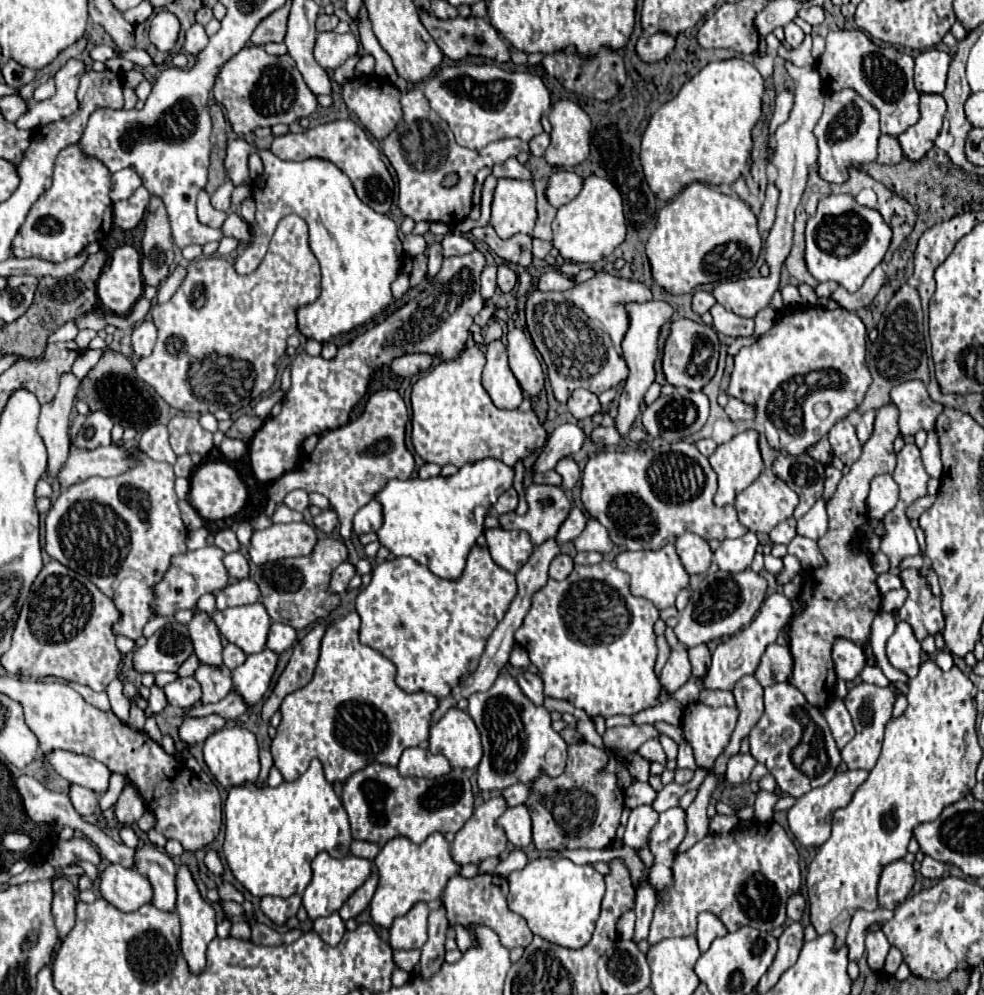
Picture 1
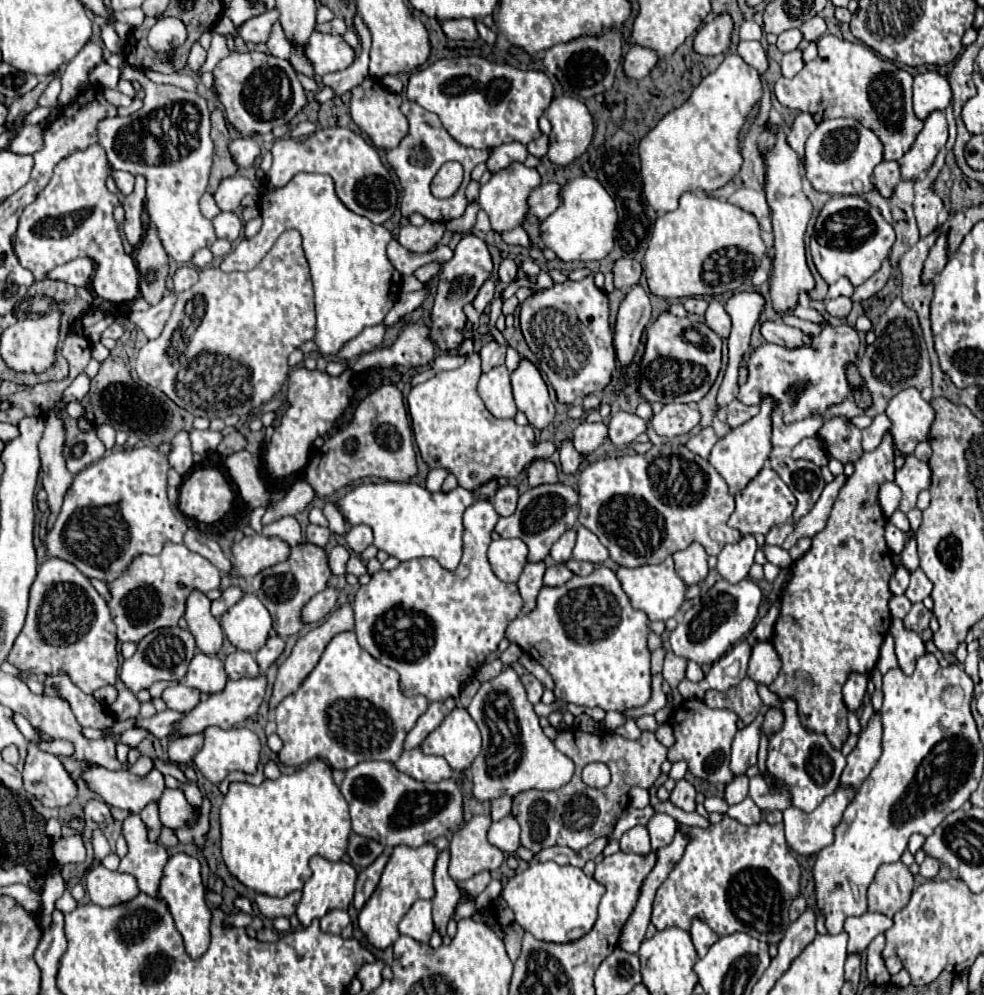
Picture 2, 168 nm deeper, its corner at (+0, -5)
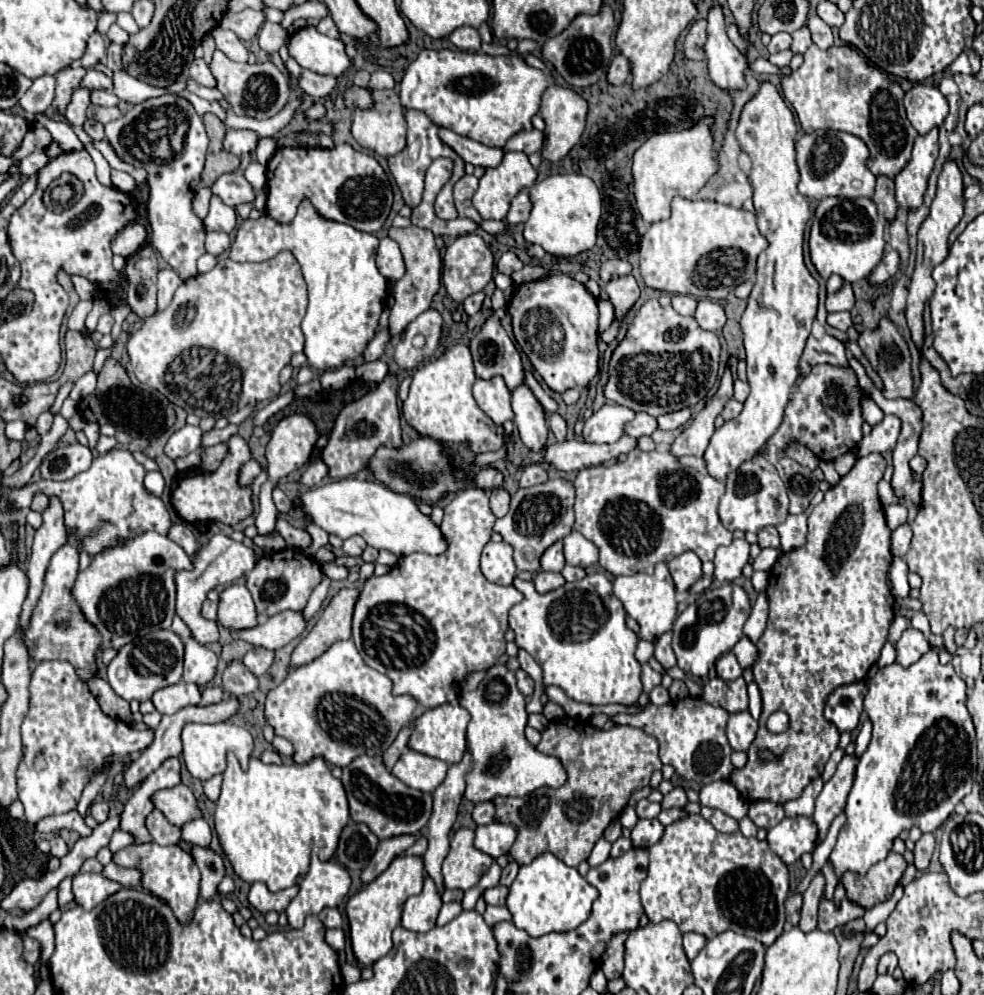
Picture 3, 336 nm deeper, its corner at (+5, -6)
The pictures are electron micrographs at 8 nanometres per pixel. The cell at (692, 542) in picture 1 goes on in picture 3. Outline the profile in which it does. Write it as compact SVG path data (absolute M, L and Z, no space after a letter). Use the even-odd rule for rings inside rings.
M686 551L678 557L674 557L668 563L668 569L670 569L670 575L674 579L678 593L688 591L702 577L702 563L700 563L698 555L692 551Z

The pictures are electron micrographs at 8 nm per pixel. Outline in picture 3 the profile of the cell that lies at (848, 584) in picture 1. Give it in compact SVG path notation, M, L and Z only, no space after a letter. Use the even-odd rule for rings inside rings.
M872 453L872 455L866 455L866 457L860 457L856 461L856 465L850 469L848 475L844 475L840 479L838 485L832 485L826 493L824 493L824 501L820 505L816 505L812 509L812 513L808 515L808 535L806 535L806 543L802 547L796 547L788 553L782 553L778 557L778 561L774 563L774 567L770 569L770 583L768 583L768 589L766 589L766 595L768 595L768 605L770 605L770 615L768 615L768 627L764 631L764 635L760 637L760 641L756 643L758 647L758 659L756 663L752 665L752 671L754 671L754 681L758 683L760 687L760 693L762 693L762 715L760 715L760 729L758 729L758 735L756 739L752 741L750 749L748 749L748 763L742 767L742 769L734 769L730 775L728 775L728 781L738 789L740 797L748 803L754 803L754 801L760 801L760 799L766 799L766 801L774 801L774 803L786 803L790 799L798 799L804 791L804 787L822 775L822 769L830 757L830 753L838 747L838 739L840 739L840 733L838 729L834 729L834 725L830 725L824 717L822 717L822 705L826 703L826 697L838 687L838 685L848 685L848 683L854 683L854 681L862 681L868 673L868 669L878 661L880 657L880 651L884 647L884 643L888 641L888 627L894 619L894 597L890 593L890 587L888 587L888 569L890 569L890 563L892 563L892 553L890 553L890 527L886 525L886 519L884 519L884 509L882 509L882 503L880 503L880 497L878 497L878 491L876 491L876 485L878 481L882 479L884 475L884 469L886 469L886 461L882 455L878 453ZM774 711L784 711L788 713L790 717L790 727L788 731L780 733L780 735L774 735L766 729L766 719L774 713ZM760 749L770 749L774 753L774 759L770 763L762 763L758 759L758 751Z

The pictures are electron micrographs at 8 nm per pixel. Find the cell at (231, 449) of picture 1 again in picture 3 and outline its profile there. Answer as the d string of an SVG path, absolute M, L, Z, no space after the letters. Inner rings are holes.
M250 459L244 467L242 467L242 473L240 473L240 483L242 485L250 485L258 475L260 475L260 471L262 471L262 467L260 467L260 463L256 461L256 459Z

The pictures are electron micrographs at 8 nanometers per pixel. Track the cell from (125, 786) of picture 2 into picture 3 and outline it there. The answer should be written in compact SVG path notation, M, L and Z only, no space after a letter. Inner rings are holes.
M176 785L174 789L154 793L154 807L162 809L166 819L176 827L182 827L184 823L202 817L196 797L186 785Z

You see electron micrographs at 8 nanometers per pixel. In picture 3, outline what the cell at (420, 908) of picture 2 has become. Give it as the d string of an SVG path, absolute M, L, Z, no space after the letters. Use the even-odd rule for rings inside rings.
M426 875L424 887L420 895L414 895L406 901L404 913L402 913L402 927L410 931L430 931L436 925L438 911L442 907L442 897L438 893L436 883Z

